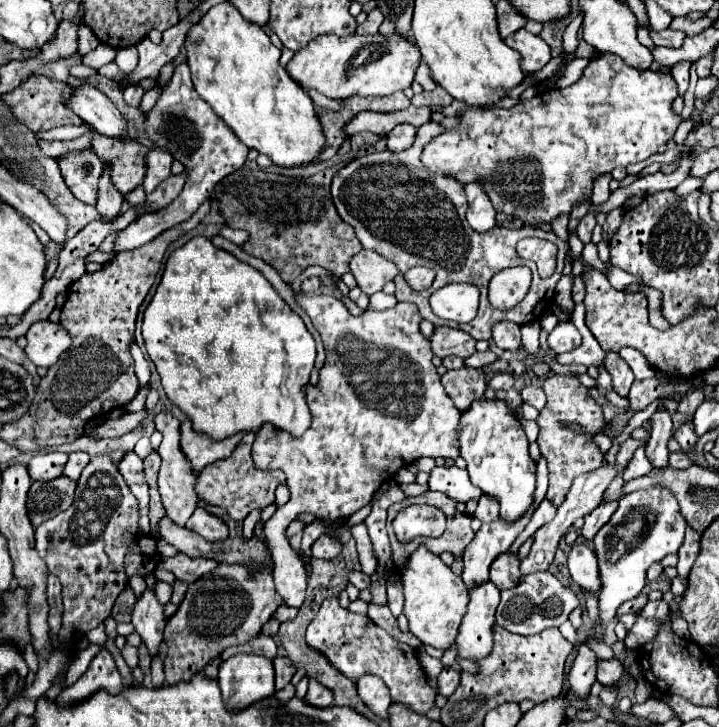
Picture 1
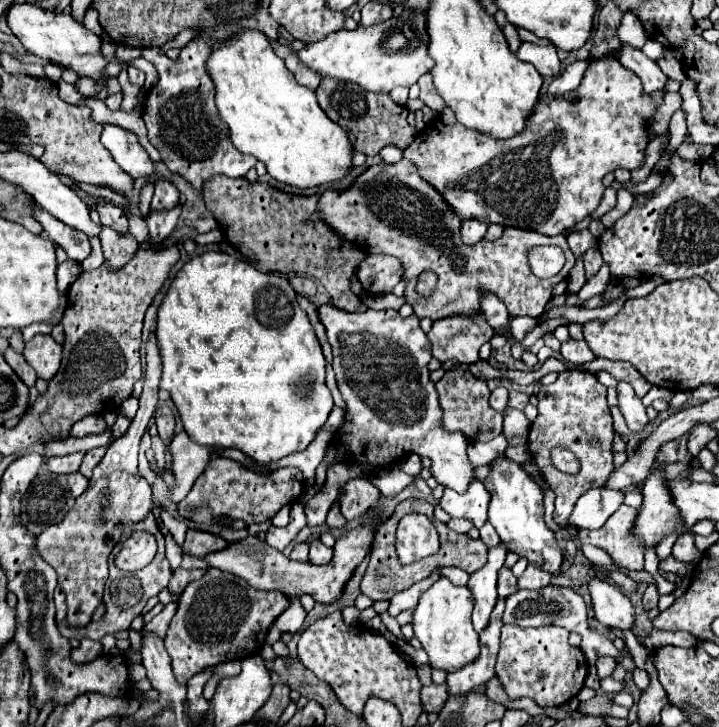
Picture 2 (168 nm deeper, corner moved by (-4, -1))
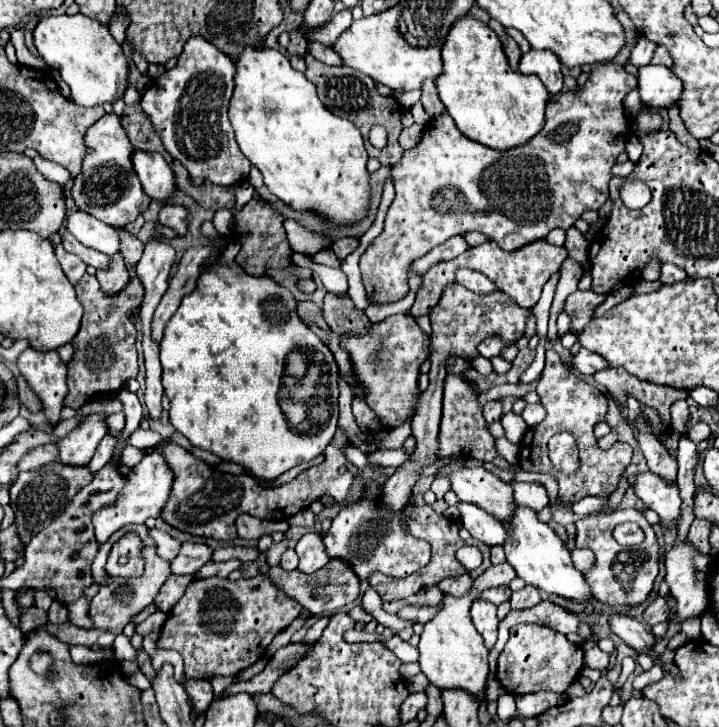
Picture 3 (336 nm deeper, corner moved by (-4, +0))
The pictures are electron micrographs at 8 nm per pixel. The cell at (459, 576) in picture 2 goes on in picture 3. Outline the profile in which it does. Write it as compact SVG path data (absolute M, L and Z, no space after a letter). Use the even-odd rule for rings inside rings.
M468 574L458 576L458 578L446 578L438 584L438 588L444 594L452 594L452 596L466 596L472 588L472 578Z

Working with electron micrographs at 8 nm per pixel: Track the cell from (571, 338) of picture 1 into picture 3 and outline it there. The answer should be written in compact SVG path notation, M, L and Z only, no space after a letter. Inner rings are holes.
M580 348L580 352L574 356L574 368L576 368L580 374L592 376L592 374L596 374L596 372L600 372L600 370L610 368L610 364L608 364L604 358L596 356L596 352L588 352L588 350Z

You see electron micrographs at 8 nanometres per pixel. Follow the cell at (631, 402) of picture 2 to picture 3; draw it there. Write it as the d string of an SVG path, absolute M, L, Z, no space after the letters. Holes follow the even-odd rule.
M638 420L636 428L638 428L636 440L644 452L650 472L660 476L662 480L668 480L668 484L676 482L676 460L664 450L664 446L656 440L656 436L652 434L650 426L644 420Z

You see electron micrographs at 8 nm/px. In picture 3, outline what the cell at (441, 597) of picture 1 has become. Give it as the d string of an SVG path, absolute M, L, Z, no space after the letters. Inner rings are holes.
M504 562L498 566L490 566L482 576L474 580L474 586L470 594L462 598L454 596L444 596L442 600L442 610L434 616L434 620L424 624L424 632L420 636L420 668L430 680L440 690L466 690L472 694L478 702L484 702L484 692L486 692L486 680L488 680L488 648L484 646L482 636L476 632L472 620L470 620L470 606L478 594L492 586L508 586L516 578L514 568Z

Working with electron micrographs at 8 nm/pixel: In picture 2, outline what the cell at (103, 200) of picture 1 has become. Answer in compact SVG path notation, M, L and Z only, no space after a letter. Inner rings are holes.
M108 225L102 227L100 241L106 263L110 263L110 267L114 269L126 265L132 259L132 255L138 251L138 243L132 237L132 233L124 233L124 237L120 237L120 233L114 233L114 229L108 229Z

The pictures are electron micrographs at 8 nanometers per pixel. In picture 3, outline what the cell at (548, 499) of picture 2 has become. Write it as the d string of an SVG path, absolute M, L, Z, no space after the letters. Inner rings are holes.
M514 482L514 500L518 506L528 506L534 512L540 512L550 504L546 490L540 484L524 484L524 482Z

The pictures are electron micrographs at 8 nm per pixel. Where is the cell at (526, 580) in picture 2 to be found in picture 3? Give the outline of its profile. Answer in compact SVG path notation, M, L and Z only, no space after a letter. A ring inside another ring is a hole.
M528 584L522 590L514 592L510 596L510 602L512 602L512 610L526 610L526 608L532 608L532 606L540 604L540 592L538 592L538 588Z

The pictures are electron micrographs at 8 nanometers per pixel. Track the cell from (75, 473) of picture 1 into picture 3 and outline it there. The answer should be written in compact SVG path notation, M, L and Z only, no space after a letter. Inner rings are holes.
M106 434L106 436L104 436L104 440L98 444L96 454L94 454L94 458L90 460L88 468L90 468L92 472L98 472L100 468L104 468L104 464L108 464L108 462L110 462L110 458L112 458L112 452L114 452L114 446L116 446L116 444L118 444L118 438L114 438L114 436Z

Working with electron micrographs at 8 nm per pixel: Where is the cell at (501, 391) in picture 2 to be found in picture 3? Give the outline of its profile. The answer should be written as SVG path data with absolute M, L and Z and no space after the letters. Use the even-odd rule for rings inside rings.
M500 400L486 402L486 404L484 404L484 408L482 408L482 412L484 412L484 418L486 418L488 422L500 420L500 418L502 418L502 404L500 404Z

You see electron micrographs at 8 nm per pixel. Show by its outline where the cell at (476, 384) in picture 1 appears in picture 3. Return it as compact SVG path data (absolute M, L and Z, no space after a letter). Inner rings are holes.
M448 374L444 380L444 412L440 422L440 456L466 456L482 462L494 462L498 452L494 448L494 438L486 428L482 408L478 404L478 394L474 384L466 382L458 374Z

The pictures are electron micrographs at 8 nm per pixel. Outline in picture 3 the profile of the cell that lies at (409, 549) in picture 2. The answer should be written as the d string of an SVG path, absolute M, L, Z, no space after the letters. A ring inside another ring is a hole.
M366 482L364 498L348 502L338 512L330 530L322 534L322 540L326 554L330 558L344 560L360 580L368 580L374 572L404 578L430 562L430 544L406 532L404 512L392 512L380 506L380 486L376 482Z

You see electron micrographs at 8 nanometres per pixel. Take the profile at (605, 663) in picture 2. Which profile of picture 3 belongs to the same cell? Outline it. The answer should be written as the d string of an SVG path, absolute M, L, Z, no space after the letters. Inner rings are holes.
M586 640L582 644L582 650L584 650L584 664L588 668L596 668L600 672L604 672L608 668L608 658L610 656L606 652L602 652L594 640Z

